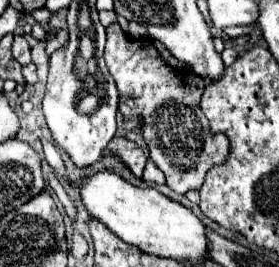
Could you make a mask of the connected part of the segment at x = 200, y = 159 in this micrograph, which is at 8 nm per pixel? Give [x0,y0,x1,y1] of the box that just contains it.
[104,23,228,193]

